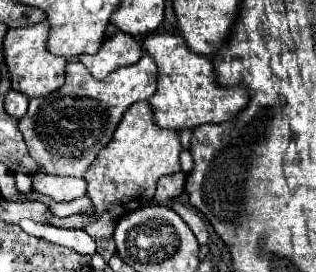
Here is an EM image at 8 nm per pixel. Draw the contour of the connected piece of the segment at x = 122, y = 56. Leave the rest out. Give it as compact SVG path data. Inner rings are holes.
M110 24L106 28L106 38L104 38L98 54L94 54L94 56L82 54L80 62L90 70L90 74L94 78L102 80L116 68L136 64L140 60L140 56L142 56L140 42L134 36L124 34L122 30L118 30L116 26Z

